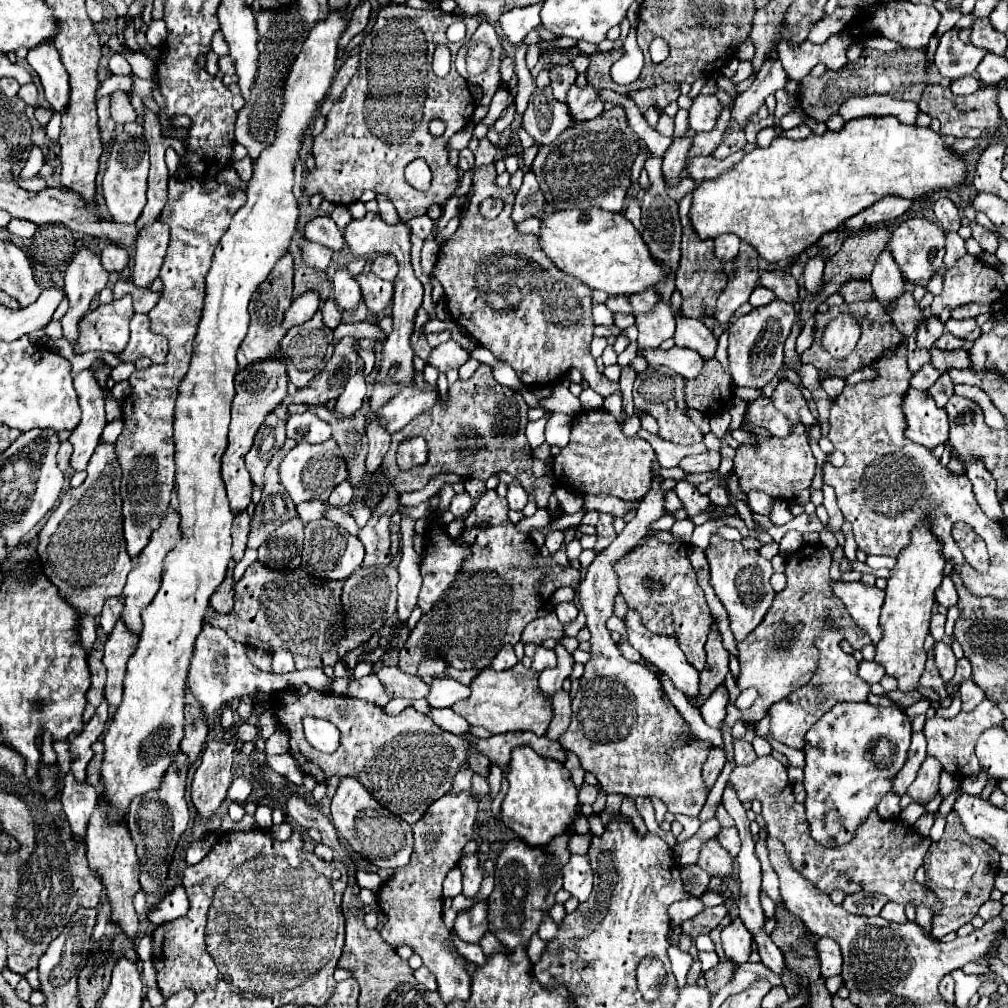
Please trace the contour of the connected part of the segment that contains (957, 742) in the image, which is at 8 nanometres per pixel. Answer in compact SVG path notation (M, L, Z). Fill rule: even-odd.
M983 700L973 712L959 712L953 718L933 716L933 718L929 718L925 722L927 754L935 756L943 764L943 768L955 777L968 777L978 774L981 770L981 765L977 756L975 756L975 742L977 742L981 732L985 732L991 726L1003 724L1003 720L1005 720L1005 716L997 708L997 704L991 702L991 700Z

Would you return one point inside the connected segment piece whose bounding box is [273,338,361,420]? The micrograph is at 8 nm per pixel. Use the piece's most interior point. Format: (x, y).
(327, 387)

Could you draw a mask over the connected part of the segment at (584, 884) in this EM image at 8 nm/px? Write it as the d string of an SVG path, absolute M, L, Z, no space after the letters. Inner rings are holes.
M571 856L569 864L563 868L563 888L579 902L589 898L593 888L593 870L585 856Z

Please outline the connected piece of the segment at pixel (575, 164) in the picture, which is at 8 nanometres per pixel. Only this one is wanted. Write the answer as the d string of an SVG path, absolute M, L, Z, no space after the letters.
M613 106L589 122L565 130L555 142L539 146L533 172L553 208L599 206L611 212L625 210L625 196L631 186L631 166L639 154L639 136L629 128L625 108Z

